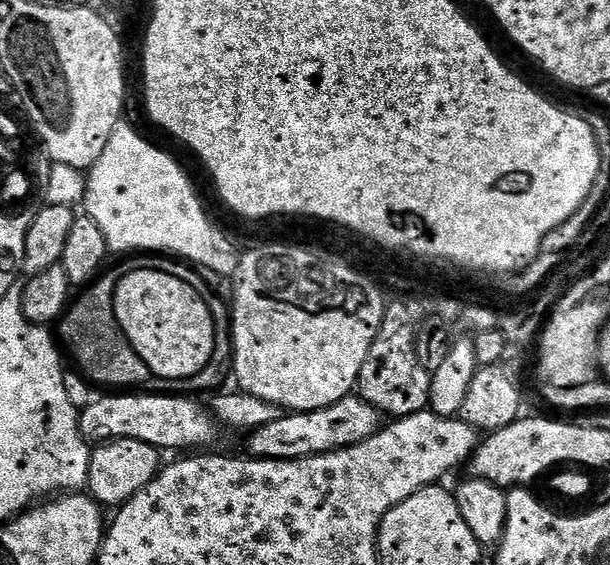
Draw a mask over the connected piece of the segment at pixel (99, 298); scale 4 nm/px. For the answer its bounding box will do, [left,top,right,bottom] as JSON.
[60,268,148,391]

